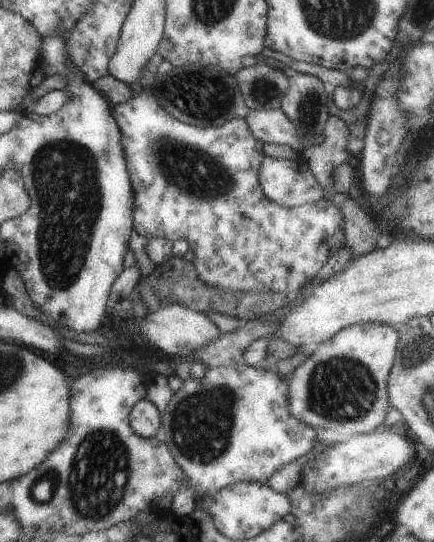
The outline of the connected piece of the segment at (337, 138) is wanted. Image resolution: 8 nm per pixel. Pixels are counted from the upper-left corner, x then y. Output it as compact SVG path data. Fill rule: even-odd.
M328 116L324 121L322 130L323 140L320 145L301 148L299 154L305 158L306 165L312 175L316 177L316 181L320 184L322 189L326 189L331 193L335 192L333 187L334 169L348 158L348 151L346 151L346 139L348 139L348 131L346 131L346 124L336 116Z

